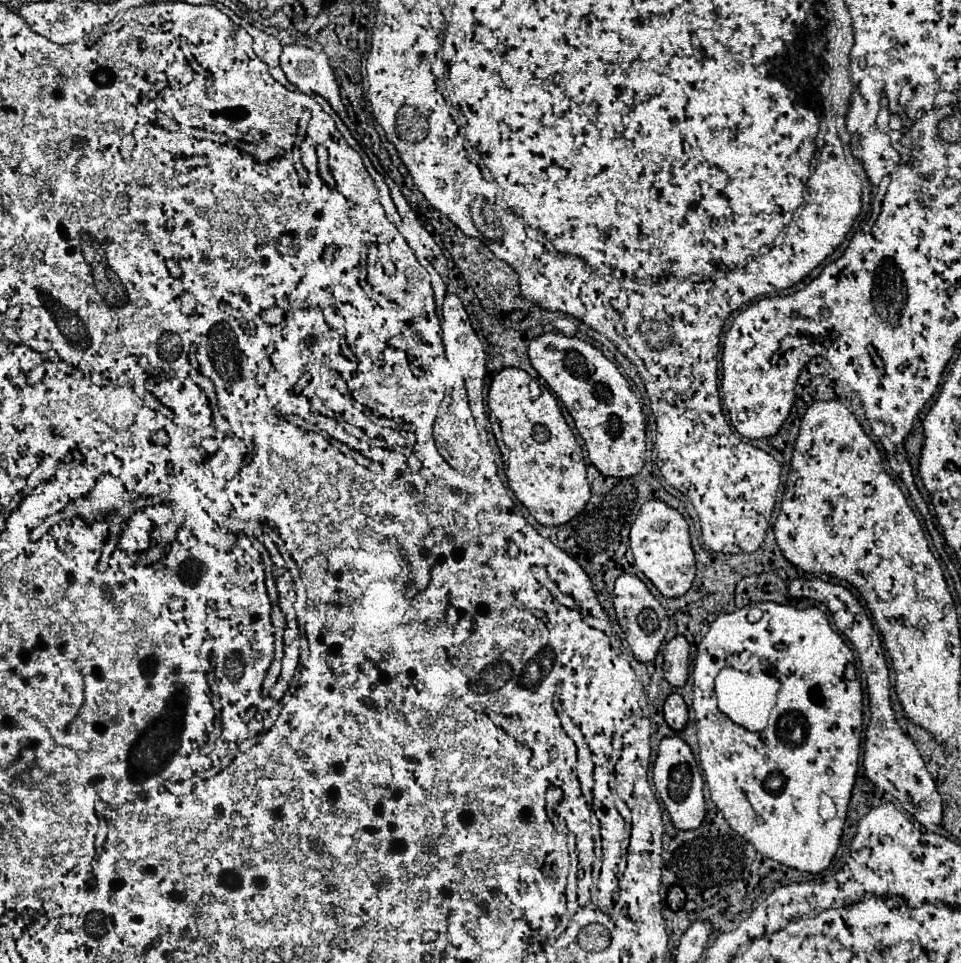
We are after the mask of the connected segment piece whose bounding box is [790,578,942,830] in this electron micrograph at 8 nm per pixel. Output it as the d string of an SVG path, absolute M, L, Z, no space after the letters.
M794 580L790 584L792 598L812 598L822 602L830 614L834 616L834 622L838 630L852 642L852 646L860 661L861 670L867 682L868 700L870 700L871 718L865 730L864 736L864 773L875 787L892 794L906 812L910 812L924 828L932 828L942 822L942 800L936 792L936 786L932 778L928 776L928 770L924 768L924 760L914 742L900 730L900 726L894 720L892 708L890 708L890 683L887 663L884 662L884 651L881 638L872 628L872 622L868 620L864 608L858 604L854 594L846 590L844 586L830 584L824 580Z

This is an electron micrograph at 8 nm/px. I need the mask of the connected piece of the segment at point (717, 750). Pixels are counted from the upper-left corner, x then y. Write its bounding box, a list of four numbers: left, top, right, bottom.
[692,602,864,874]

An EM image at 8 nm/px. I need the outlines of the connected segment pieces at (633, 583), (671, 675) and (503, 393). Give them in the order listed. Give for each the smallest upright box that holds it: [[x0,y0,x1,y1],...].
[[612,573,668,662],[664,636,691,686],[488,368,590,526]]

